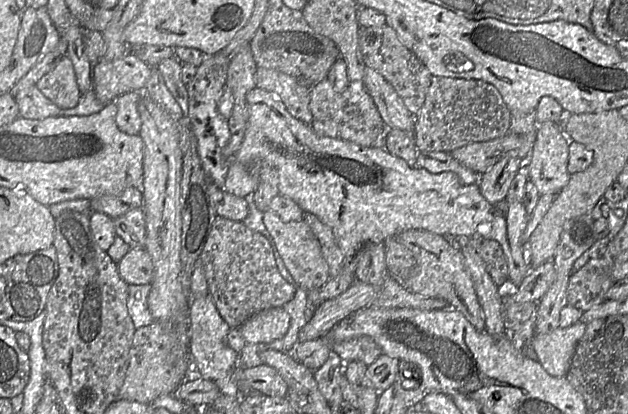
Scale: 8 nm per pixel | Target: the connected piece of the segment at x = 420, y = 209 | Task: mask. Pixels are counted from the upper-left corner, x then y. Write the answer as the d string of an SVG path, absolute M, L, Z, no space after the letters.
M254 87L246 93L246 103L247 103L247 121L245 125L244 137L242 143L233 158L230 160L228 172L225 177L222 189L226 192L233 194L240 198L245 198L248 195L252 195L257 189L259 184L259 167L260 164L268 164L273 167L278 174L278 192L284 197L290 198L296 204L298 204L301 209L308 214L316 216L322 223L329 226L333 232L336 243L344 257L343 267L340 273L329 279L327 283L319 288L321 297L323 300L331 300L332 298L340 295L346 291L351 284L355 282L355 267L359 255L362 250L367 246L373 244L386 243L389 239L395 238L399 233L407 230L418 229L429 231L446 238L457 238L457 239L468 239L472 236L481 236L486 239L492 239L497 241L504 252L507 260L509 269L509 279L512 285L518 286L522 280L527 276L531 270L530 263L526 258L527 249L525 249L522 242L522 235L526 229L530 216L526 212L523 202L509 200L505 198L498 203L489 203L480 193L479 183L474 183L471 185L463 184L459 177L453 172L441 172L441 173L430 173L427 170L420 167L412 167L407 164L403 159L391 154L383 147L362 147L355 143L345 141L338 138L331 138L326 136L320 136L311 127L310 124L303 123L302 121L294 118L286 109L284 103L280 100L277 94Z

